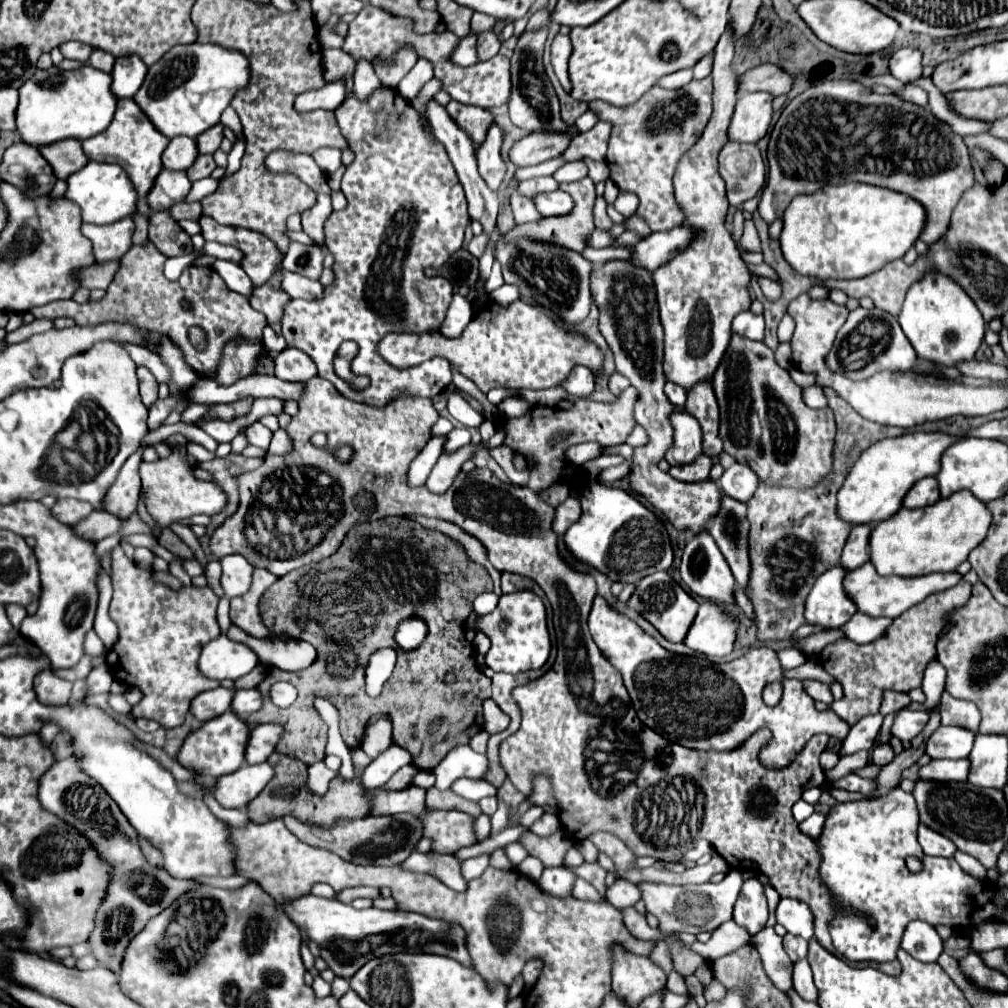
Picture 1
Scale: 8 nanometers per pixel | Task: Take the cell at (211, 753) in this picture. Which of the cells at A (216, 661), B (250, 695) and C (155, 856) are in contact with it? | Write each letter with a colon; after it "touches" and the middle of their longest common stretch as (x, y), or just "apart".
A: apart
B: touches (238, 714)
C: apart

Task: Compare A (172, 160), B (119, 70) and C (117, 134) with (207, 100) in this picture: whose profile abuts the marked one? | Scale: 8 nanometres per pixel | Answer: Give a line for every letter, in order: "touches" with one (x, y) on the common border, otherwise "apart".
A: touches (183, 135)
B: touches (142, 83)
C: touches (149, 119)

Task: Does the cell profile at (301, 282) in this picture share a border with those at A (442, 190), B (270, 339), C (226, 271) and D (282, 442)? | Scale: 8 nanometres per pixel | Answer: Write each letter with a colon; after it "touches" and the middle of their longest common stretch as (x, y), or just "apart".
A: touches (309, 300)
B: apart
C: apart
D: apart

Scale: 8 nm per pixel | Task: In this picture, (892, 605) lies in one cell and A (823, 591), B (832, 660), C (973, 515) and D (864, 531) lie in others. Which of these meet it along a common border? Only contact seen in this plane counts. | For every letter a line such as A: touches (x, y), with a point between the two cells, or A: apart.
A: touches (847, 592)
B: touches (926, 598)
C: touches (907, 576)
D: touches (858, 566)

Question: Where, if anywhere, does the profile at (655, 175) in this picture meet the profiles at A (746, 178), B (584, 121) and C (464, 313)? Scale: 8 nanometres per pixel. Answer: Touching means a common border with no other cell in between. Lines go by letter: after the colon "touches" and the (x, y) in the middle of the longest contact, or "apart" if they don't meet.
A: apart
B: touches (596, 112)
C: apart

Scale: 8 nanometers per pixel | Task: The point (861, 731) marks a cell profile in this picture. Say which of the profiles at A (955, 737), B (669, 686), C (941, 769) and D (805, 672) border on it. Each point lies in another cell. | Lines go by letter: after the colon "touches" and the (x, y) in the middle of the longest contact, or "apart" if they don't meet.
A: apart
B: touches (847, 734)
C: apart
D: apart

